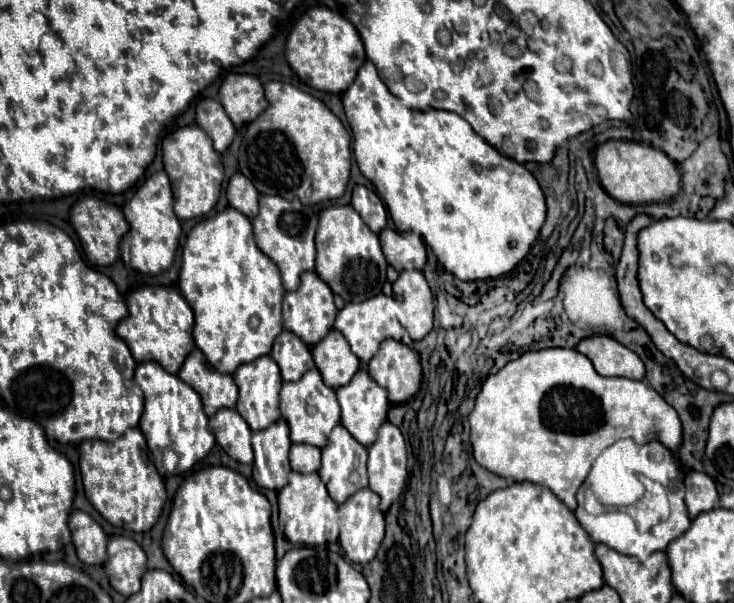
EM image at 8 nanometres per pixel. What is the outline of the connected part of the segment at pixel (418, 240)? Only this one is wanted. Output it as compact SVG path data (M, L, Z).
M385 228L379 234L383 254L387 262L397 270L423 270L427 262L427 250L421 236L413 232L397 232L391 228Z

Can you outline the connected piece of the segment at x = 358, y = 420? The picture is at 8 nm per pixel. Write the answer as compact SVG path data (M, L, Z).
M361 368L347 386L337 388L337 400L341 406L341 424L349 430L349 434L363 446L373 444L373 440L377 440L377 430L387 420L389 412L389 400L385 396L385 388L375 384L373 378L367 374L367 370Z

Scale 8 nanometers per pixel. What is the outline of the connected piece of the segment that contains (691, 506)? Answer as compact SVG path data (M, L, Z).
M687 472L685 474L685 506L689 518L693 520L699 512L707 512L715 508L717 490L713 480L701 472Z

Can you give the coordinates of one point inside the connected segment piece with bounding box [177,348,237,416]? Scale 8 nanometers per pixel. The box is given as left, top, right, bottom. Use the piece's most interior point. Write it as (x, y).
(217, 391)

